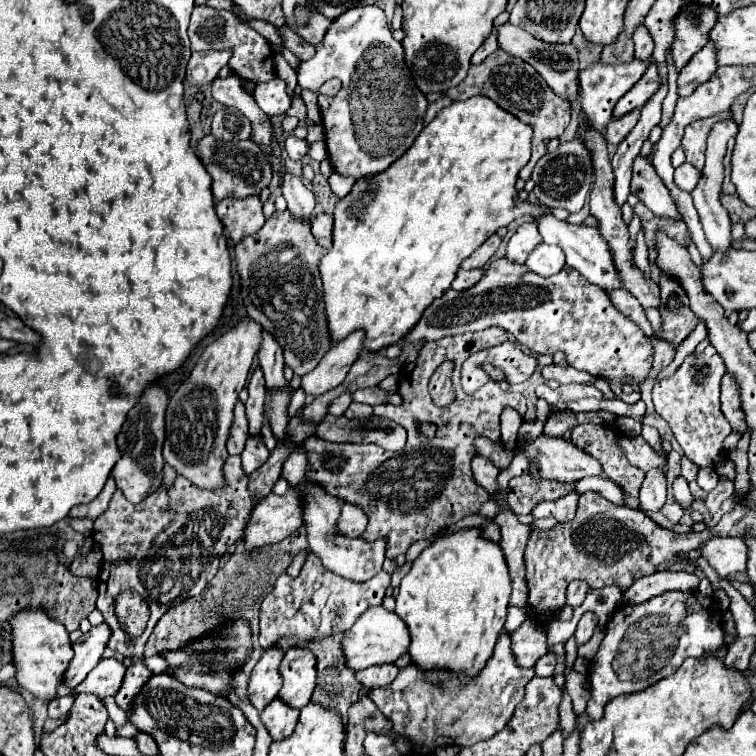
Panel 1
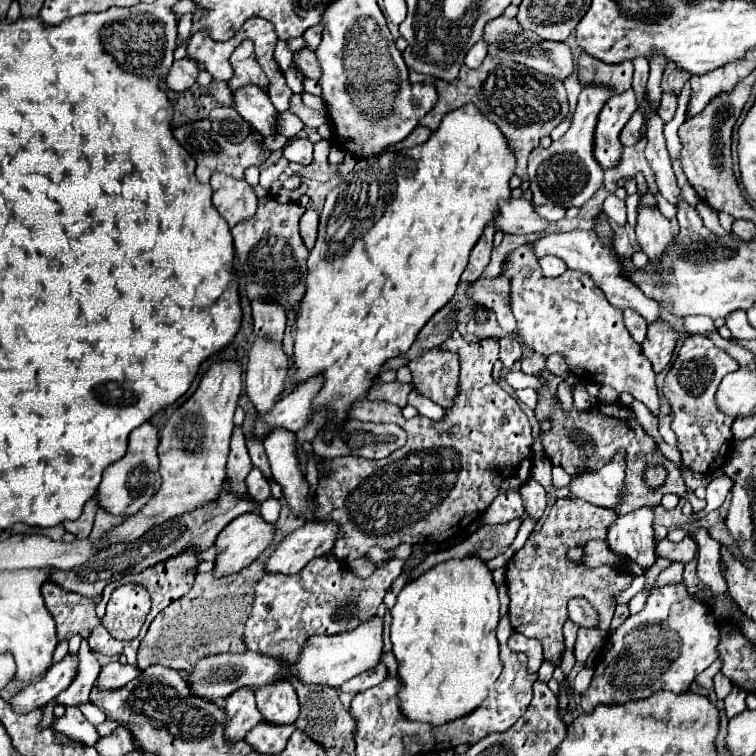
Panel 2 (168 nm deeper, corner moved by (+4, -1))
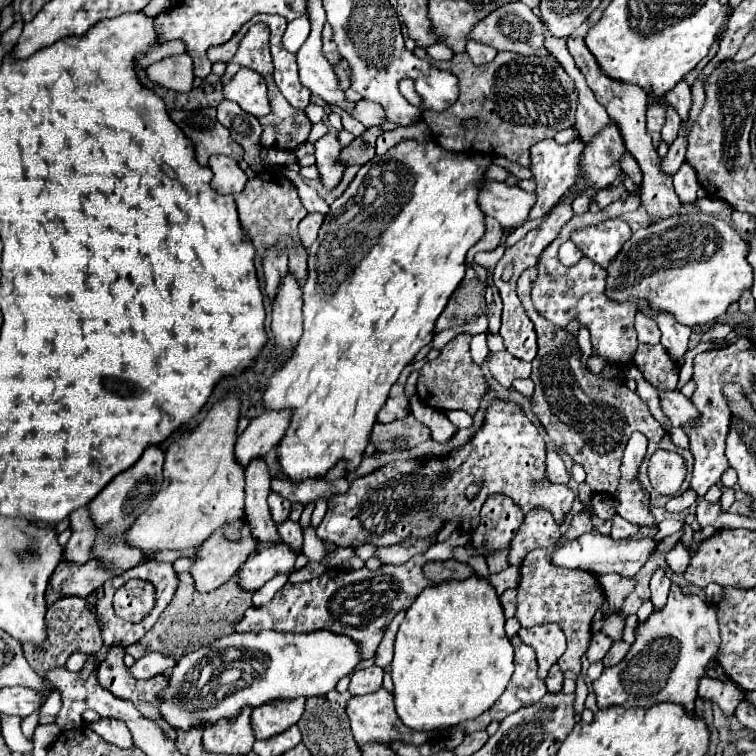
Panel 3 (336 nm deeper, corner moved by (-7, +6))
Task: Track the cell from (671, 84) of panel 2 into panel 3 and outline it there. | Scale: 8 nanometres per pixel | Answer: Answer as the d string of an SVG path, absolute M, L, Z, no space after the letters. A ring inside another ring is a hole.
M679 82L667 96L665 102L675 108L675 112L681 118L681 124L689 120L689 110L691 110L691 88L687 88L687 82Z

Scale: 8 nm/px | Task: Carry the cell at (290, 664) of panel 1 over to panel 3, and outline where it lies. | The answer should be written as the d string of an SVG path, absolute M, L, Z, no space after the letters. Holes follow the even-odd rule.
M305 698L277 700L255 708L251 712L253 736L257 740L267 740L273 734L281 734L283 730L297 724L303 710L305 710Z

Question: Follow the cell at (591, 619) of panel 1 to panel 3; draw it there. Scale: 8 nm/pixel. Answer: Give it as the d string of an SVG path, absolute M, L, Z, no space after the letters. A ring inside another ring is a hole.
M603 632L599 634L593 634L591 638L591 644L589 644L589 650L587 650L587 660L593 664L593 662L601 662L605 658L605 654L609 652L613 640L607 638Z

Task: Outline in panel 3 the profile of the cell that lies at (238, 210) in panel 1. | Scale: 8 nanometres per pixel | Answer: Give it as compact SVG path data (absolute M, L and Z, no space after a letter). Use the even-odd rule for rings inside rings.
M217 154L217 156L209 158L207 166L213 170L211 188L217 190L219 194L235 194L235 192L241 192L245 188L247 176L237 166L237 162L233 158Z

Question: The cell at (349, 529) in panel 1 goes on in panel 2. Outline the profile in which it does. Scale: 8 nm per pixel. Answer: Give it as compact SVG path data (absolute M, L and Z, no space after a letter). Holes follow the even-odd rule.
M316 521L298 527L290 533L266 561L266 571L292 575L298 573L310 559L334 549L340 525L336 521Z

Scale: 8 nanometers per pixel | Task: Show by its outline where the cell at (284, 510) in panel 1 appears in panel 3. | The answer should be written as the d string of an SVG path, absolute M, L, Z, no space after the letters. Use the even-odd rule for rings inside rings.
M247 524L243 526L243 538L239 542L227 542L217 530L197 550L193 566L189 570L195 590L211 592L233 578L239 566L253 554L255 540L251 538Z

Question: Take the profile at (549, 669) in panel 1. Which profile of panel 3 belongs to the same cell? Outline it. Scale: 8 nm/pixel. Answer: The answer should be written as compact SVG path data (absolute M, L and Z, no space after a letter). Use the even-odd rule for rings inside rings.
M557 664L551 666L549 676L545 678L545 686L547 686L547 692L549 692L549 694L561 692L561 688L563 688L563 672L561 672L561 668L559 668Z

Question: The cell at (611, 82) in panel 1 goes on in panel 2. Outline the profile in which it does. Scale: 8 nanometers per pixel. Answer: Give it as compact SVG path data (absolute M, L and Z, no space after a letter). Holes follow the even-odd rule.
M586 85L580 91L578 105L572 115L570 129L558 139L552 141L548 149L536 147L528 159L528 177L530 189L534 193L534 205L558 205L558 207L582 207L594 191L602 185L602 169L596 165L596 157L592 157L592 133L596 129L596 117L604 103L612 97L612 89L604 89L604 85Z

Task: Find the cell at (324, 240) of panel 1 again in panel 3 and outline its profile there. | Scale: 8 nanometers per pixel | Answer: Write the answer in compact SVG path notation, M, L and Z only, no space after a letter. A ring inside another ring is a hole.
M307 214L301 222L299 222L299 236L303 238L303 246L309 248L315 240L317 240L317 232L323 224L323 216L321 214Z

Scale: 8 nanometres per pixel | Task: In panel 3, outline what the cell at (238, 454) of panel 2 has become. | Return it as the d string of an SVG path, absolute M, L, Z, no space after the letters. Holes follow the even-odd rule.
M253 460L245 468L245 520L249 524L251 538L257 544L281 544L281 536L271 520L267 506L269 488L269 470L263 460Z

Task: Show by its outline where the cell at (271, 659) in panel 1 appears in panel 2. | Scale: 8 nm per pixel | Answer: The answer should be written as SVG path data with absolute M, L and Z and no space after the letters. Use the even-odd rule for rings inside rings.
M236 689L236 693L226 697L226 737L228 741L240 741L246 733L256 727L260 711L256 709L254 689Z

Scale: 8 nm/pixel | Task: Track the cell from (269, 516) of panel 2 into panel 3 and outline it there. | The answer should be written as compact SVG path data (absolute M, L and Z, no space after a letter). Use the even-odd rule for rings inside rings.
M287 519L283 524L277 526L283 542L287 543L292 550L299 552L302 550L303 532L299 523Z

